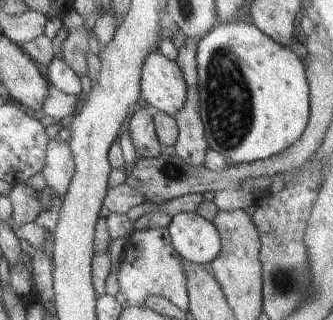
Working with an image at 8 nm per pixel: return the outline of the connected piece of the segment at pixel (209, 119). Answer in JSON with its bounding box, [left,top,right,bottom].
[196,20,310,164]

